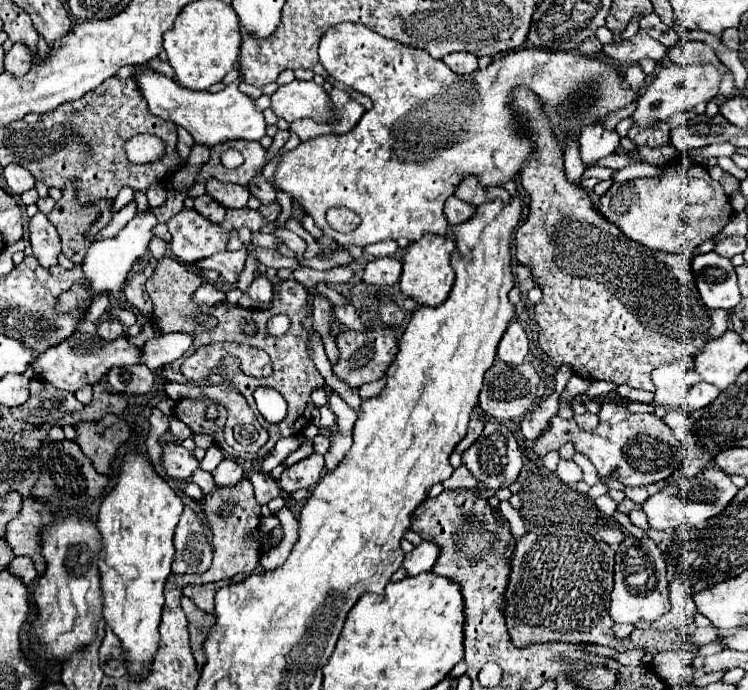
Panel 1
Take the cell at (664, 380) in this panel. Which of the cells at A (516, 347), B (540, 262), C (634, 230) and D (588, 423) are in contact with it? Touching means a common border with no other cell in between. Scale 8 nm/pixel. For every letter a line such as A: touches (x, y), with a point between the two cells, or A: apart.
A: apart
B: touches (664, 363)
C: apart
D: apart

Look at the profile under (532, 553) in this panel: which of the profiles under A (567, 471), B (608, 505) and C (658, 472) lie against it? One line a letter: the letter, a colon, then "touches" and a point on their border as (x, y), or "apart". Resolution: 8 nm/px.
A: touches (563, 481)
B: touches (600, 511)
C: touches (534, 453)

